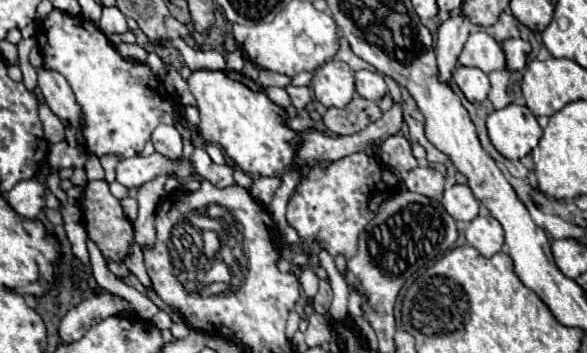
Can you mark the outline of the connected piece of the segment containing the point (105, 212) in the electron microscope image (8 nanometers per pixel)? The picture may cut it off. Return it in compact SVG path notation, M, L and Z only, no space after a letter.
M106 180L88 182L88 184L86 184L82 208L84 208L86 232L88 232L88 236L98 244L98 248L102 250L102 254L104 254L106 258L116 260L116 262L124 260L124 256L128 254L130 242L134 240L134 228L132 228L132 222L124 216L118 198L114 198L114 196L110 194Z

